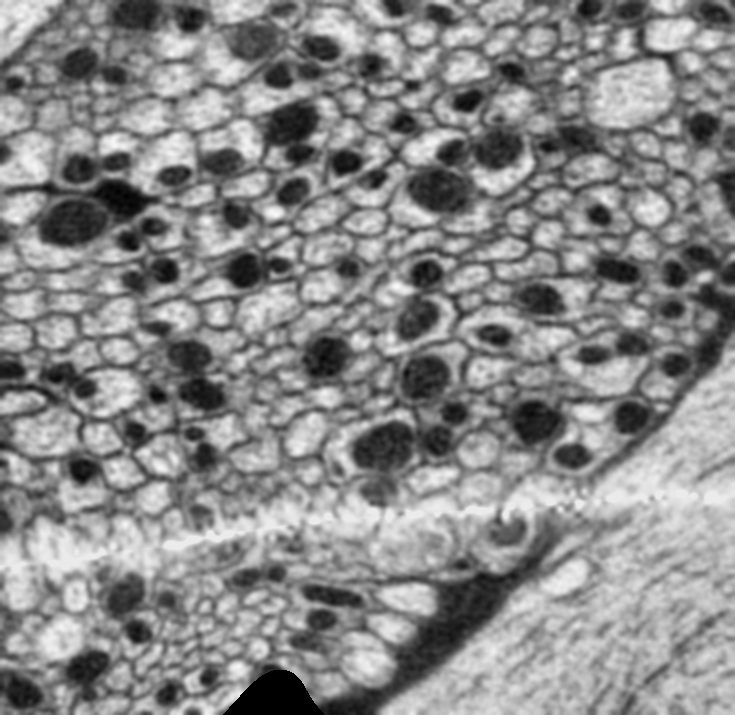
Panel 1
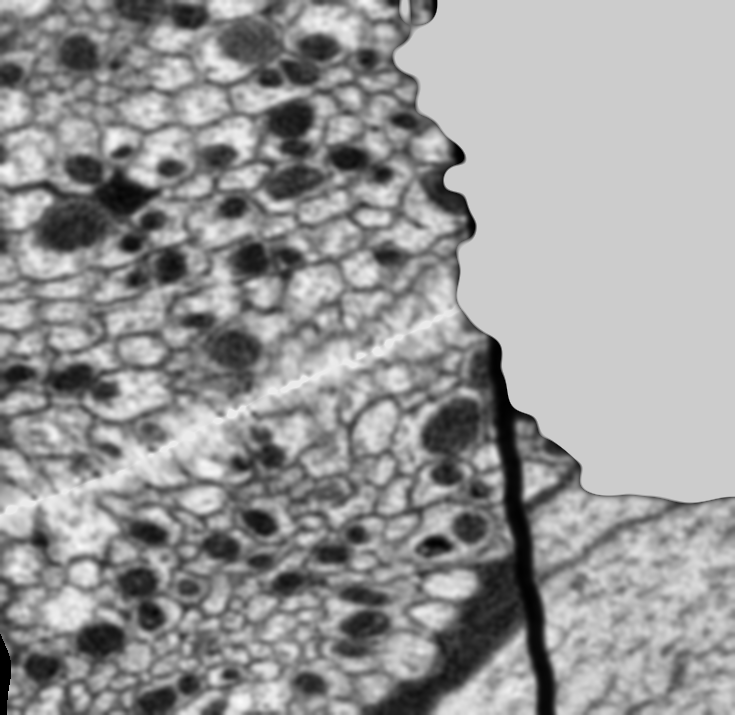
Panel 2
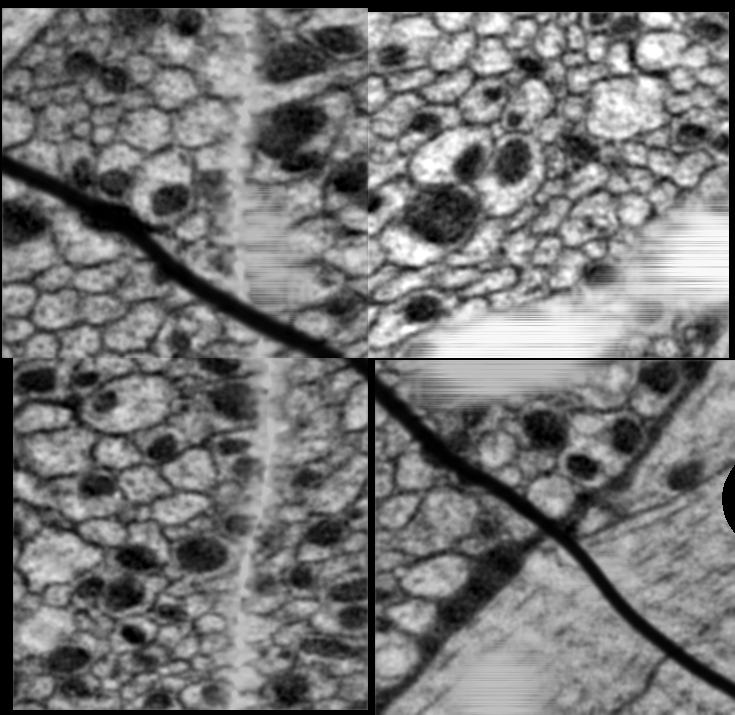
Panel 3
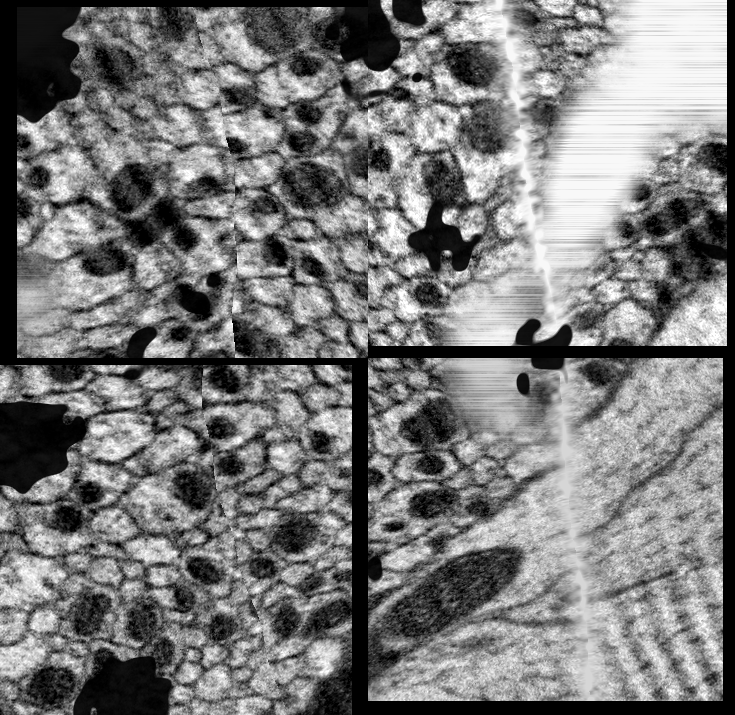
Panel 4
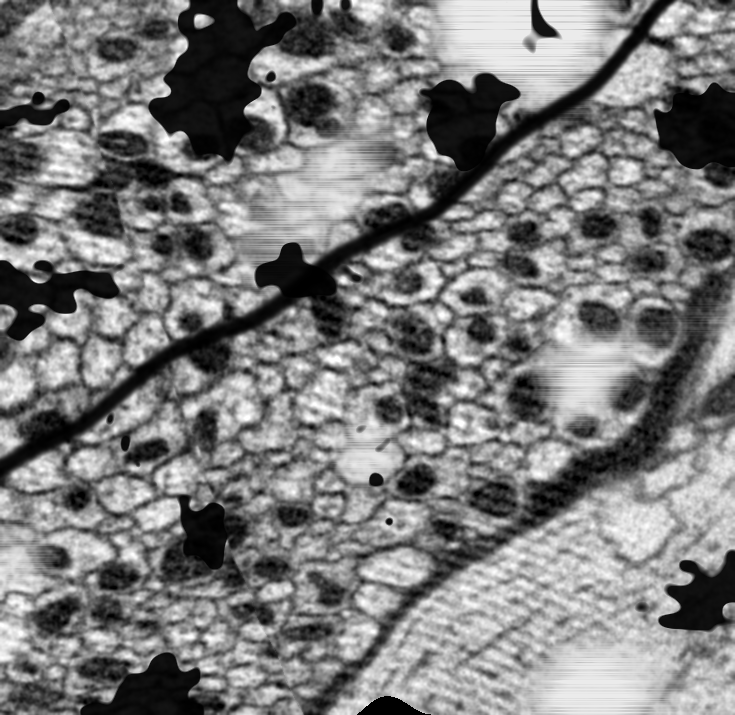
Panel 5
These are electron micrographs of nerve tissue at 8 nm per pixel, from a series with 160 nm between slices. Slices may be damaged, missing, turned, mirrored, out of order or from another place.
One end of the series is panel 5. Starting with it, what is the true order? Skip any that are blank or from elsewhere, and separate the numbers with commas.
5, 3, 1, 2, 4

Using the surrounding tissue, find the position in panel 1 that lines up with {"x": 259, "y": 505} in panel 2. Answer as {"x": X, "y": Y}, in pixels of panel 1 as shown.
{"x": 199, "y": 500}

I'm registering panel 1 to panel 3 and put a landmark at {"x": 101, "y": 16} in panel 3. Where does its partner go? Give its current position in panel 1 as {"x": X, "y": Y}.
{"x": 96, "y": 17}

